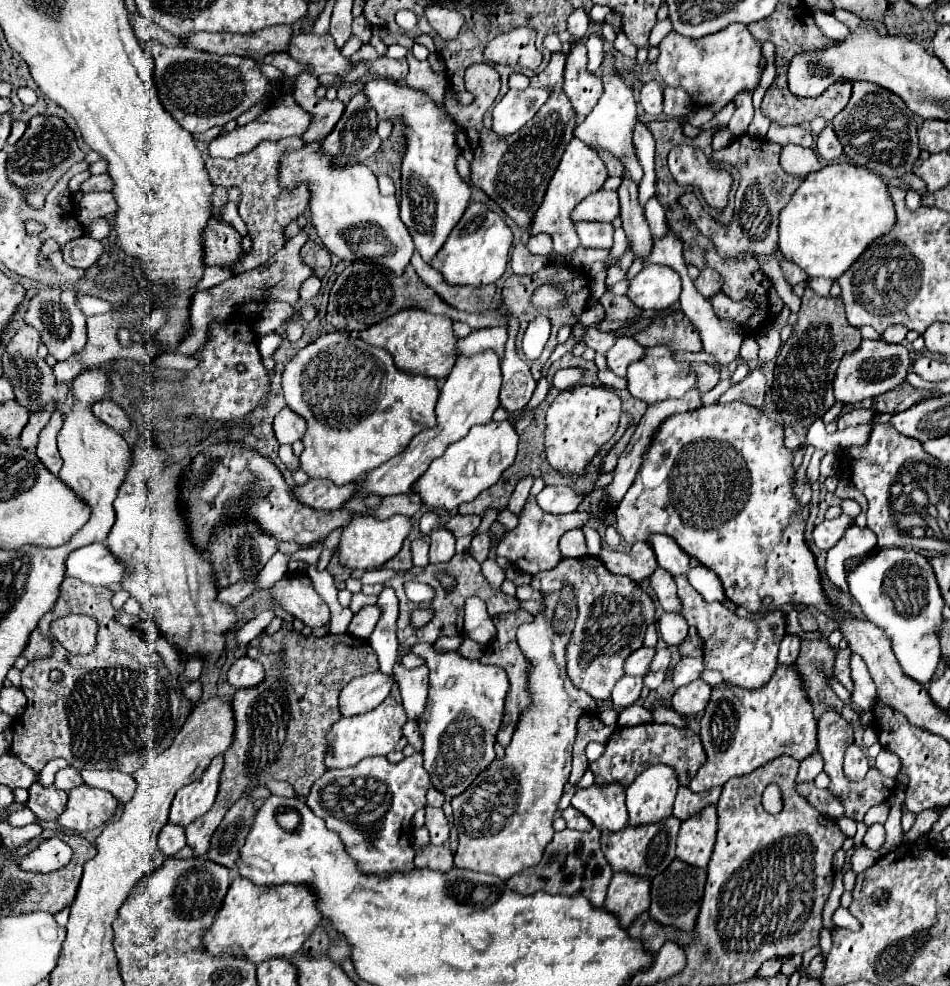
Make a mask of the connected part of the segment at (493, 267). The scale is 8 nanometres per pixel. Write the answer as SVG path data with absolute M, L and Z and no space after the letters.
M473 203L463 213L463 219L453 227L447 243L439 249L439 255L431 259L431 267L443 275L443 281L449 285L489 285L495 283L507 265L507 253L513 241L511 229L505 225L503 217L489 211L483 203Z

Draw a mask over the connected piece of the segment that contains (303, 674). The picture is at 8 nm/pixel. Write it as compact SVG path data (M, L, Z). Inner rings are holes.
M277 631L275 635L259 635L249 643L247 655L251 659L257 659L265 667L265 679L261 685L253 689L239 689L233 695L233 713L237 721L235 729L235 741L225 753L225 765L221 771L221 783L219 793L213 803L213 807L199 819L195 819L191 825L185 827L187 833L187 845L195 851L195 857L201 857L209 849L209 839L215 833L217 825L225 817L227 809L245 795L247 789L259 787L267 781L287 781L293 785L297 797L305 797L313 785L313 781L327 771L323 757L325 757L325 733L331 729L331 725L341 717L337 709L339 691L355 677L375 673L379 671L379 661L371 645L363 639L355 639L353 635L333 635L333 637L315 637L315 635L303 635L299 631Z

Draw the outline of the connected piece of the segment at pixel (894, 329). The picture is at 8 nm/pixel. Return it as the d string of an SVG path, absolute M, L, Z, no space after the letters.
M891 325L883 333L883 341L885 343L901 343L905 339L905 335L907 335L907 329L903 325Z

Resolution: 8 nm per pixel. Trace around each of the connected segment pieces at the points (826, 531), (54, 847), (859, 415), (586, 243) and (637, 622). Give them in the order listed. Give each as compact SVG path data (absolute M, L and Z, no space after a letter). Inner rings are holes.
M841 513L837 519L831 519L831 521L823 521L823 523L819 523L817 527L815 527L815 531L813 531L813 539L815 539L815 545L819 547L819 549L831 549L841 537L843 537L843 533L847 531L847 527L851 527L855 523L855 519L853 517L849 517L849 515L845 515L845 513Z
M59 837L45 839L35 851L25 857L15 858L16 863L24 870L31 872L51 873L59 871L71 861L71 849ZM20 863L29 863L21 864Z
M853 409L845 415L839 417L839 429L845 429L845 427L853 427L853 425L863 425L867 421L871 421L875 417L873 411L867 411L867 409Z
M577 223L575 231L583 247L591 247L591 249L613 247L613 225L611 223Z
M581 557L581 559L561 559L559 565L551 571L543 571L533 575L533 587L539 587L539 591L557 591L561 589L561 583L569 581L575 587L577 593L577 607L579 607L579 617L577 625L573 629L573 637L567 647L567 675L573 681L573 685L587 695L591 695L595 701L607 701L611 695L613 685L625 675L623 663L627 655L637 651L643 645L645 631L653 623L655 615L655 605L651 597L629 577L619 577L607 571L607 567L597 559L597 557Z

